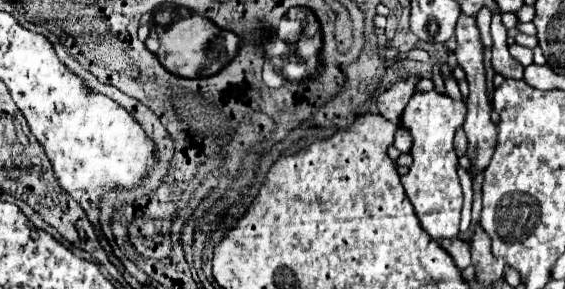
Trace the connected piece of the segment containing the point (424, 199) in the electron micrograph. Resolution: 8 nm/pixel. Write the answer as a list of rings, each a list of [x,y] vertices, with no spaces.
[[[416,91],[402,111],[402,125],[412,135],[410,155],[414,163],[410,171],[402,175],[402,185],[420,225],[434,237],[446,239],[458,235],[460,211],[462,211],[462,187],[458,179],[458,155],[454,151],[454,135],[466,121],[466,103],[454,101],[448,95],[436,91]]]

